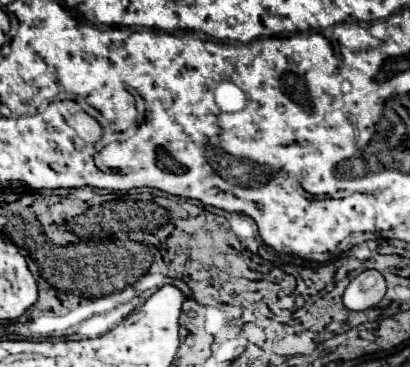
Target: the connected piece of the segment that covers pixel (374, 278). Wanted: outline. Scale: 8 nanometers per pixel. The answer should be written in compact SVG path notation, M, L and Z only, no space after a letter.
M366 270L358 274L346 288L342 302L348 310L368 310L376 306L386 294L386 280L376 270Z

